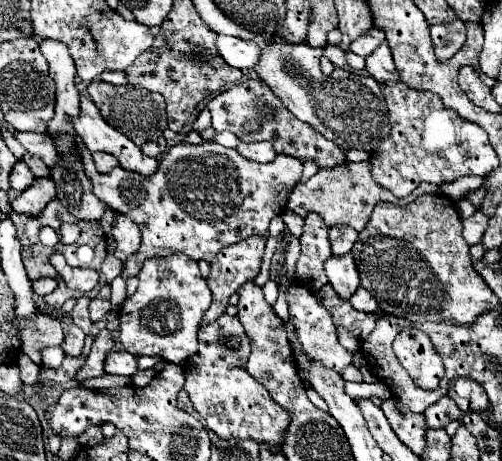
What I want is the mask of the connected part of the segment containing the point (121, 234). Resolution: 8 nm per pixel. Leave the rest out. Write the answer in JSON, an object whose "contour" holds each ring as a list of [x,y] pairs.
{"contour":[[[118,213],[116,221],[114,221],[112,235],[116,237],[116,251],[114,251],[114,255],[122,263],[126,263],[128,257],[134,257],[138,253],[138,249],[140,249],[140,229],[126,215]]]}

